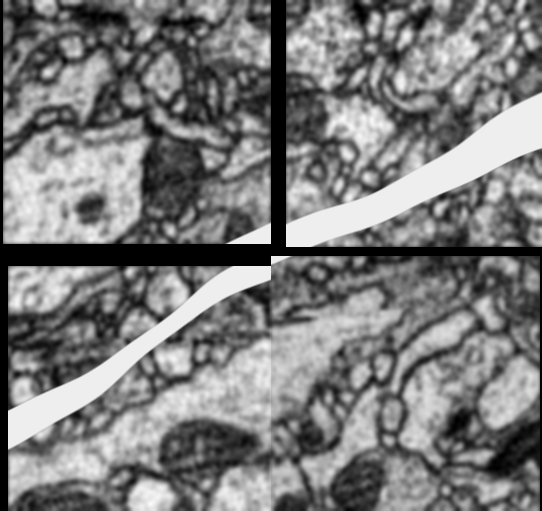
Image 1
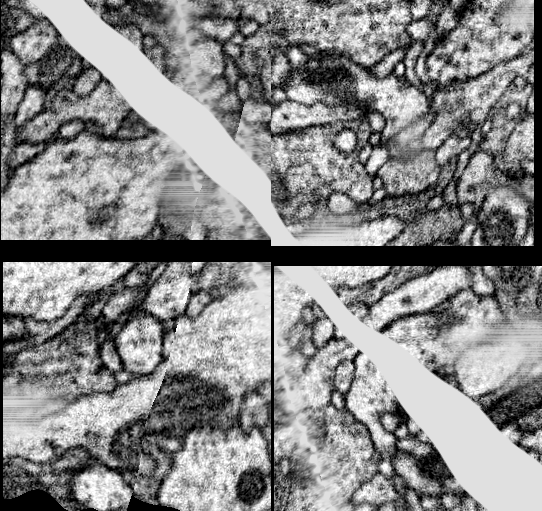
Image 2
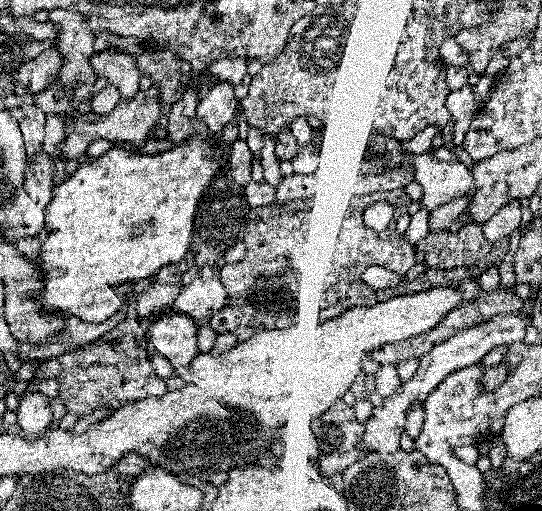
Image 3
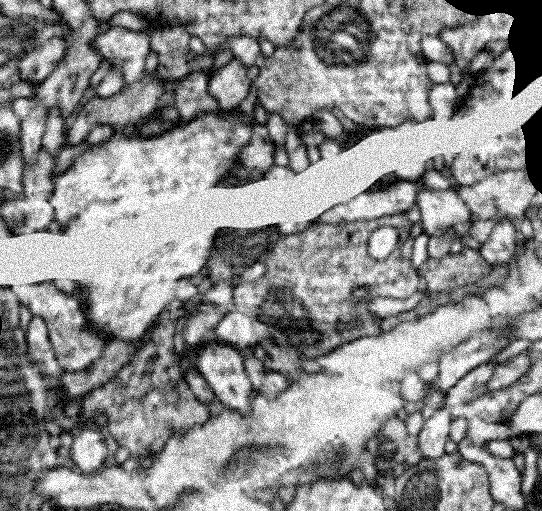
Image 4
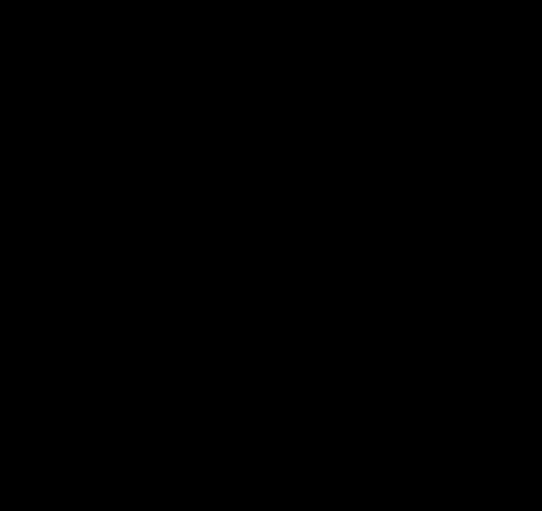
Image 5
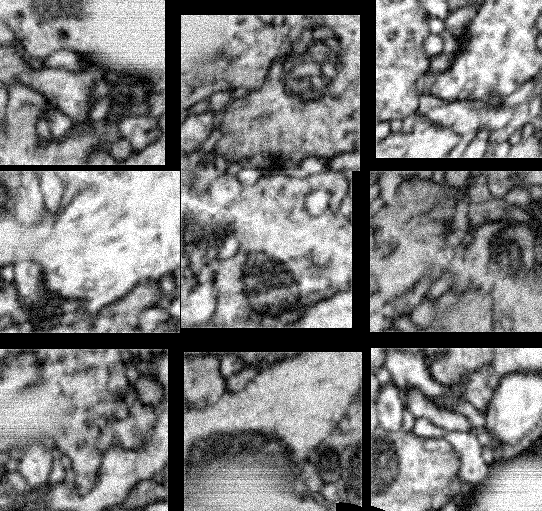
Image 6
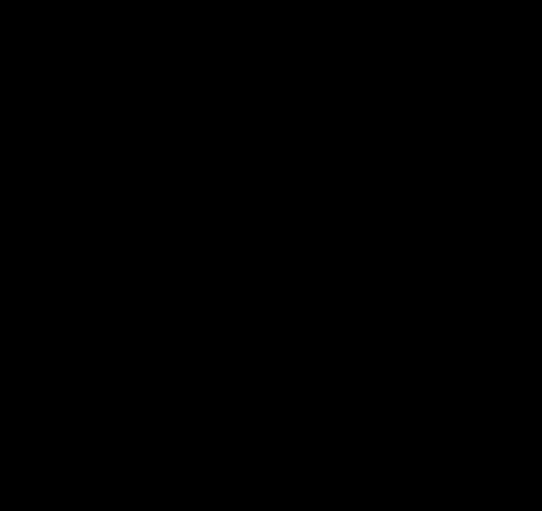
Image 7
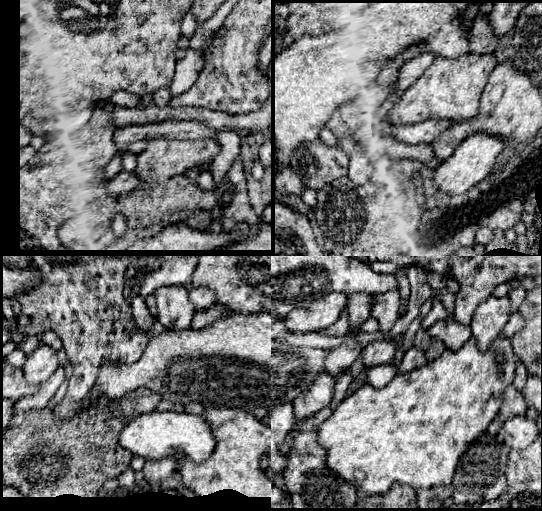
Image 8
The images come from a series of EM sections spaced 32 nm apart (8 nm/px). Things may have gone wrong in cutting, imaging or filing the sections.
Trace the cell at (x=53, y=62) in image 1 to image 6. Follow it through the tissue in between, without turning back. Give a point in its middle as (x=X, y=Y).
(x=60, y=126)

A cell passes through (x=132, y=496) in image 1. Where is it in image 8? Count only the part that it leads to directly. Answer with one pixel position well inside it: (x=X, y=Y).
(x=157, y=435)

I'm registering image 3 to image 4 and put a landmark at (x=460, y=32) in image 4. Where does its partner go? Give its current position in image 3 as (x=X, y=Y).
(x=478, y=35)

